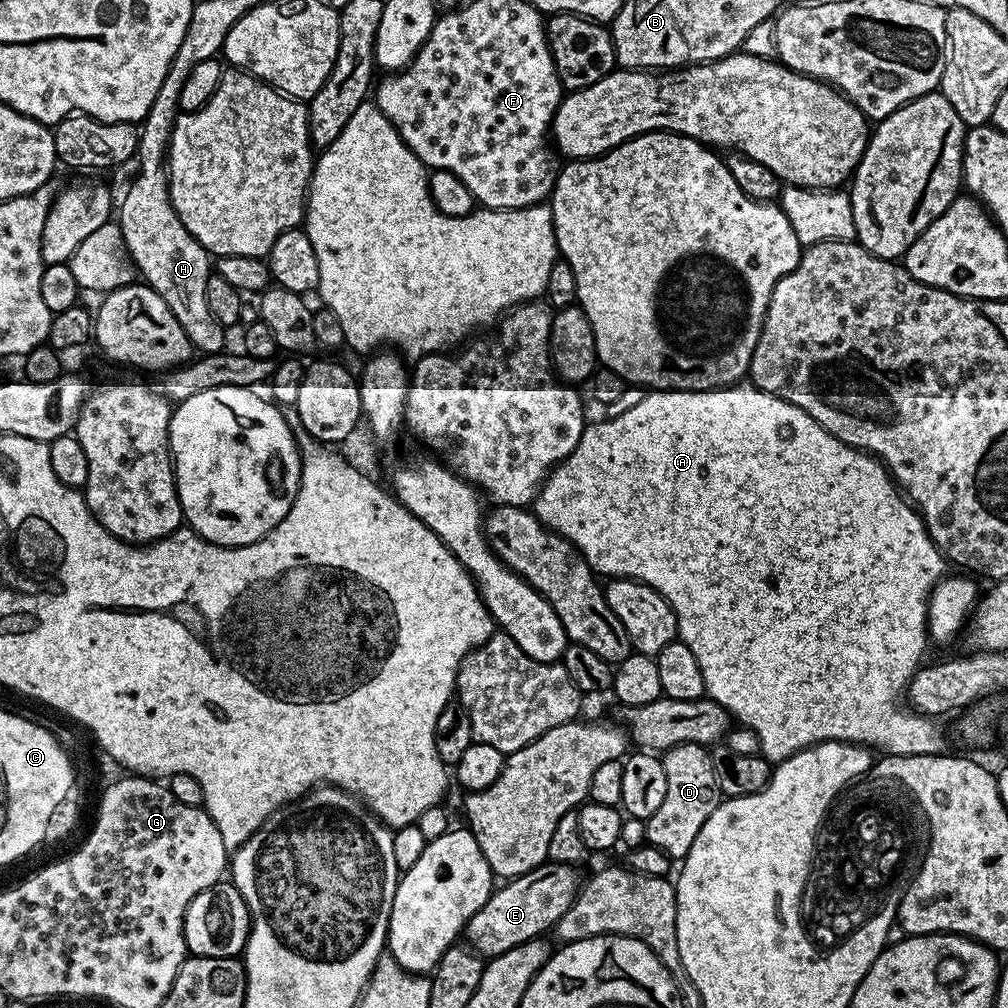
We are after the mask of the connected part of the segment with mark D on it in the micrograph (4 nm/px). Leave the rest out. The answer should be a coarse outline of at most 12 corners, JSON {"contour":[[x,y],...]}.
{"contour":[[705,745],[662,759],[647,843],[680,862],[722,797]]}

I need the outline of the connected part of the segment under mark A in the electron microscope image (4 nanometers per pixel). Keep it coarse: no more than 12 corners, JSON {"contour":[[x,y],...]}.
{"contour":[[751,382],[588,424],[534,511],[779,762],[939,756],[945,558]]}

